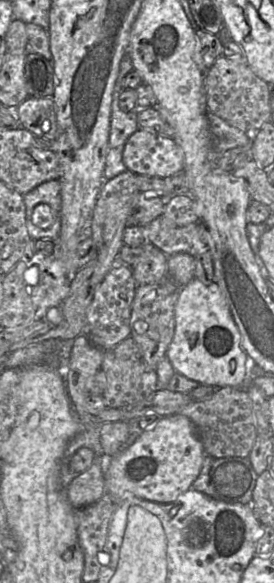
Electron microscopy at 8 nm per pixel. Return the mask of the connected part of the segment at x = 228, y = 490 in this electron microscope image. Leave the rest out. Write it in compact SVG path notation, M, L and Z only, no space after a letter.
M205 455L200 473L192 483L191 489L226 503L251 504L257 478L258 474L248 457L215 458Z

